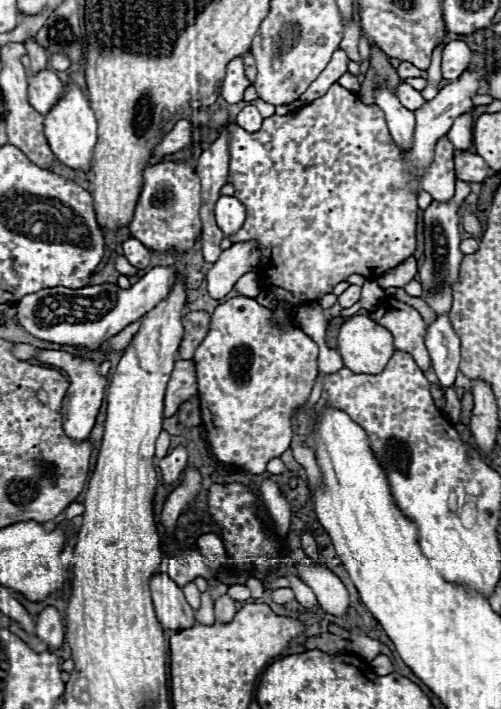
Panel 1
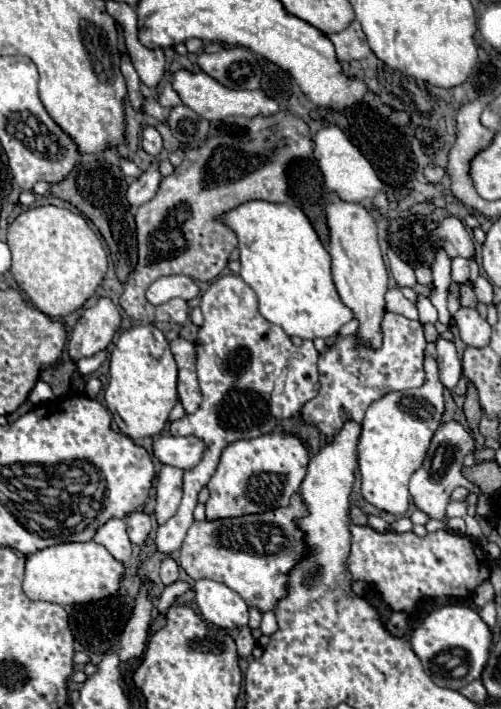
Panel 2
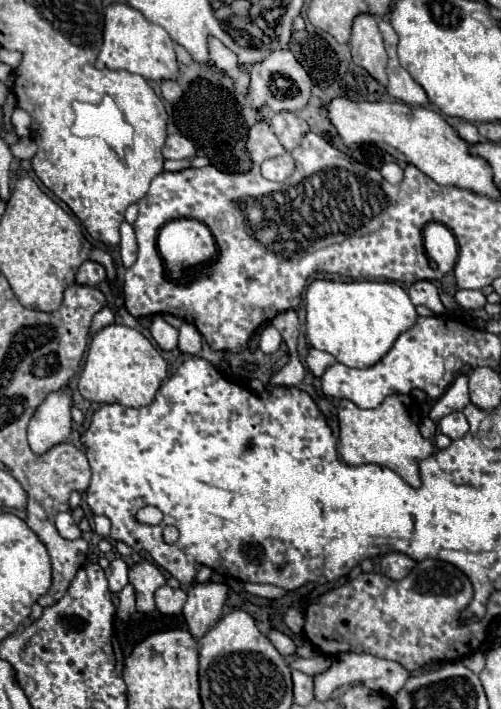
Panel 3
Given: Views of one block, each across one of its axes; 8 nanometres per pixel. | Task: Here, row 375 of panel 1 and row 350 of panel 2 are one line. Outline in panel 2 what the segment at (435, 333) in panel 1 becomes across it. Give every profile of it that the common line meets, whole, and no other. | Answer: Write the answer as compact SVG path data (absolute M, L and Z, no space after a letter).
M436 322L436 330L438 330L438 340L436 340L436 360L438 360L438 368L440 368L440 382L452 390L458 380L460 380L460 358L456 352L456 344L454 340L446 340L442 334L450 330L450 326Z

